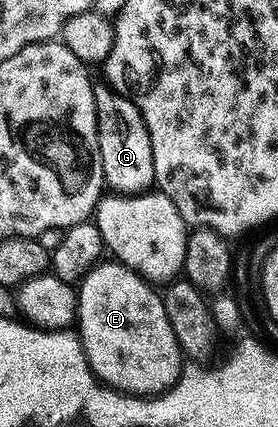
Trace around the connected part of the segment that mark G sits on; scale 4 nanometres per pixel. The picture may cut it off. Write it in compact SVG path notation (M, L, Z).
M98 84L94 87L94 107L98 125L98 147L102 161L102 176L111 191L122 196L133 196L146 192L155 185L154 160L149 132L142 113L130 98L125 98L111 90L109 85Z

